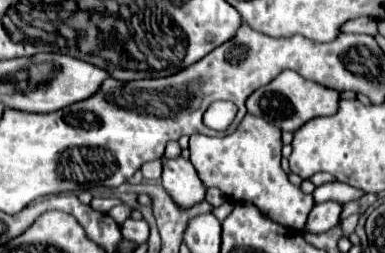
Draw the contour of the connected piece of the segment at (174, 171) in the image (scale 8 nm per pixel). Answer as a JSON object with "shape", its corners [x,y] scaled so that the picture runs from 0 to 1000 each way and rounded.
{"shape":[[[421,613],[421,731],[442,763],[442,779],[478,826],[519,802],[535,771],[535,747],[525,739],[504,652],[478,621],[431,628]]]}

